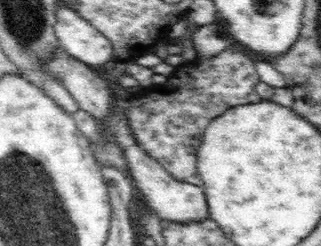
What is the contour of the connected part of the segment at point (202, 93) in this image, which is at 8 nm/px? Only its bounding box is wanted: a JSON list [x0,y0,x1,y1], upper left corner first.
[113,44,262,187]

